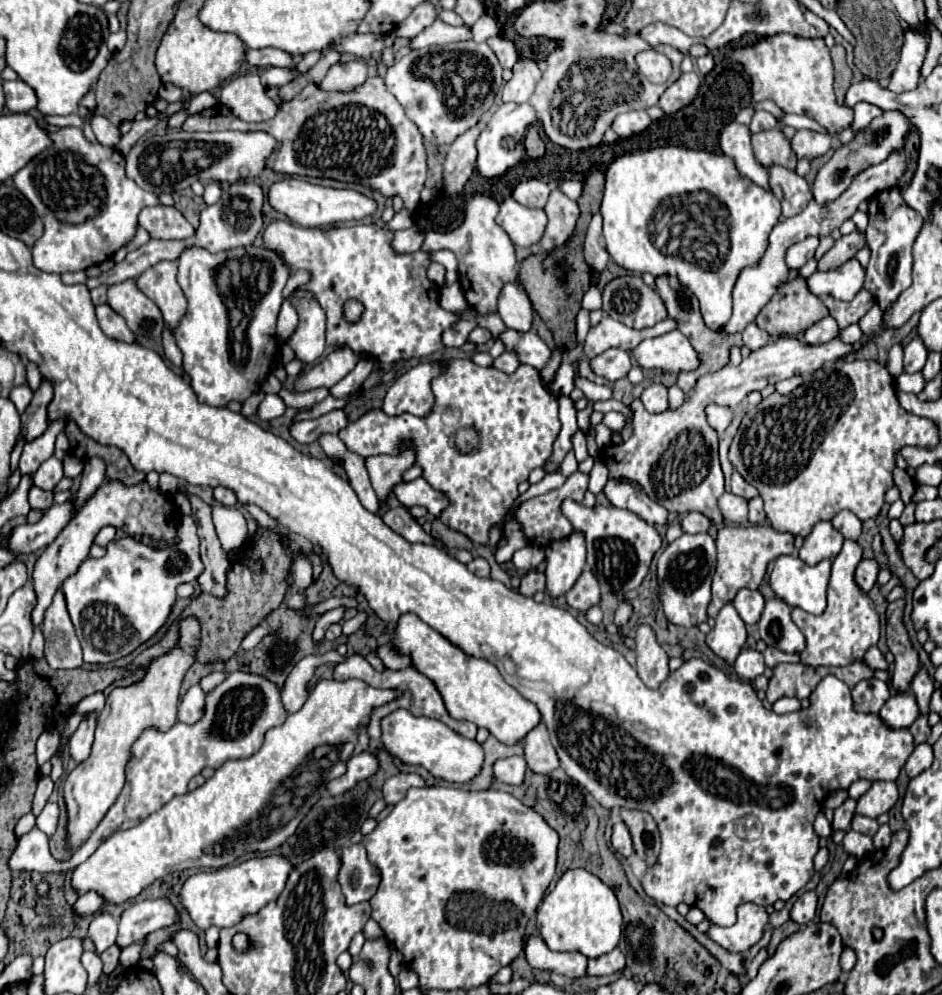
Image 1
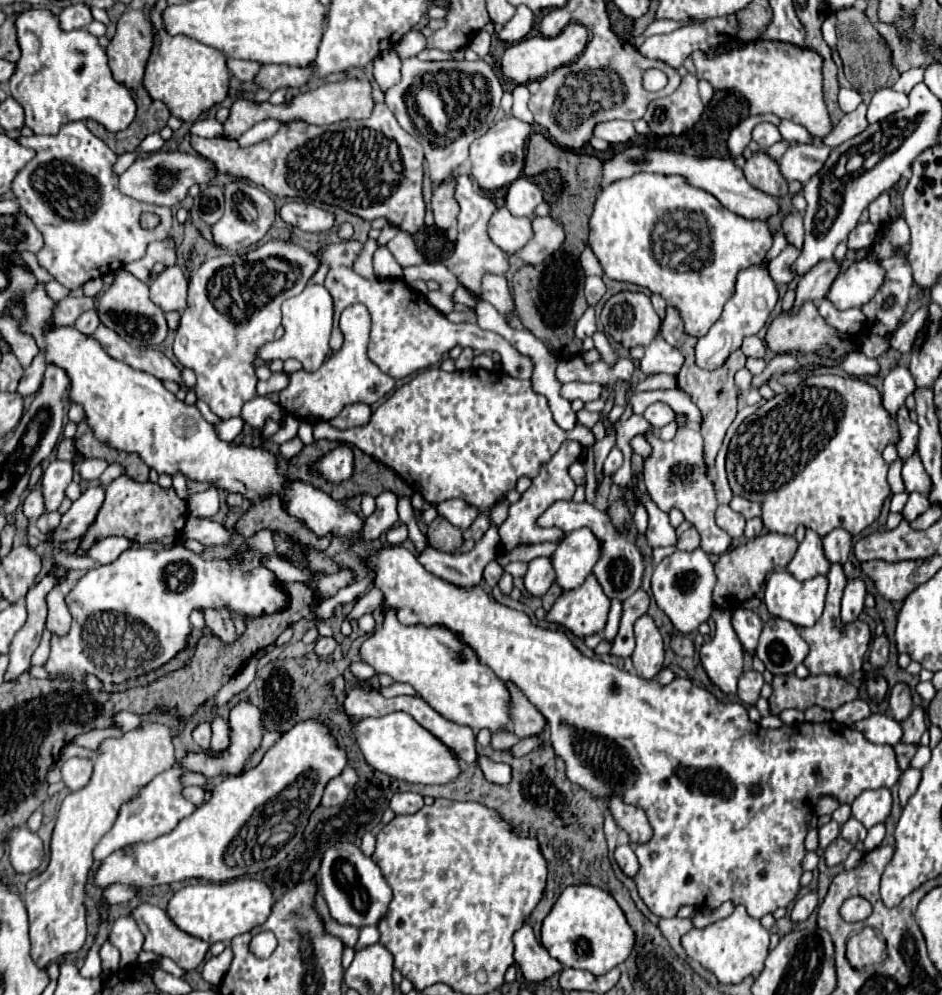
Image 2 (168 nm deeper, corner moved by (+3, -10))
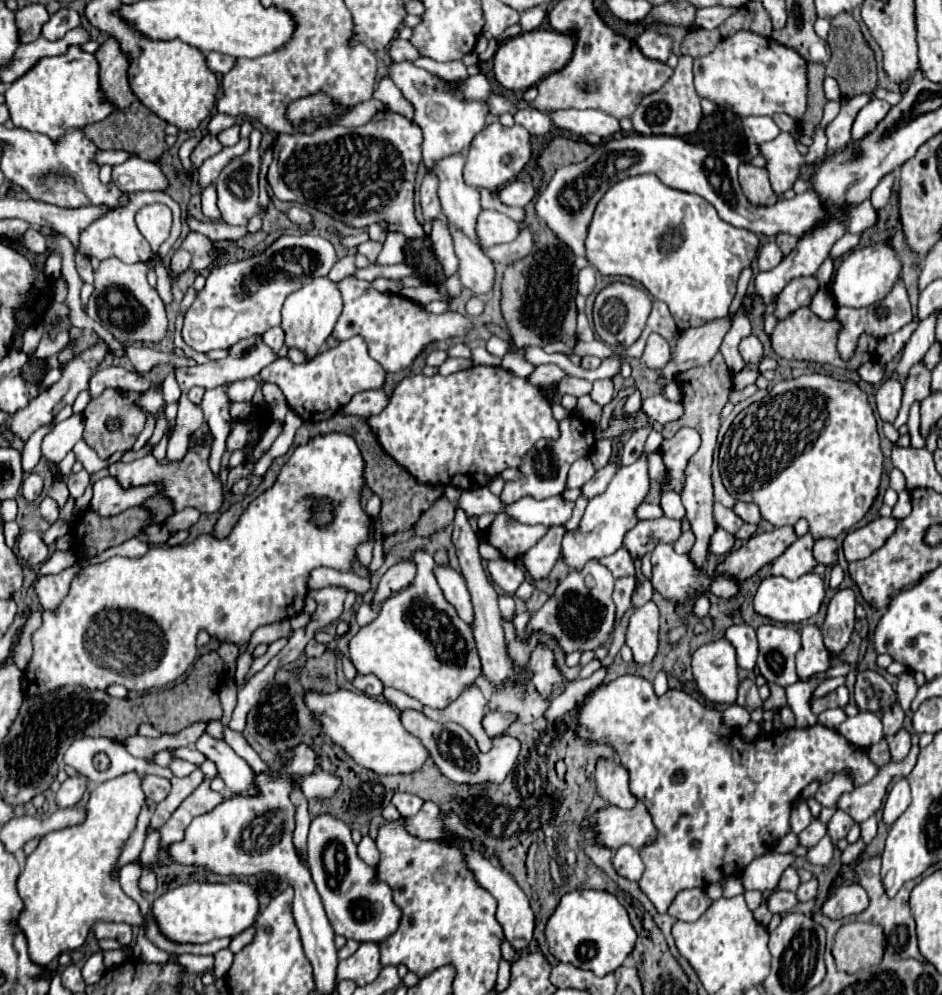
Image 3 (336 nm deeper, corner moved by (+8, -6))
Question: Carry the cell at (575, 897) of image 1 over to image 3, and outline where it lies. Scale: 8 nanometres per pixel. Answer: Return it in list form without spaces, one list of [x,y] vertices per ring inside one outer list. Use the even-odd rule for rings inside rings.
[[[576,890],[564,894],[556,912],[546,924],[546,940],[550,952],[560,962],[570,962],[576,968],[590,970],[596,976],[606,976],[622,966],[636,942],[636,930],[630,924],[626,908],[614,894],[600,890]]]

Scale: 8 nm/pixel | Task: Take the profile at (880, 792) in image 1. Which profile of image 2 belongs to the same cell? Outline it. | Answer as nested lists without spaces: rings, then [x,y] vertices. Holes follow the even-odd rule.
[[[889,788],[865,790],[861,796],[855,798],[851,804],[853,818],[859,820],[865,828],[871,828],[879,822],[885,822],[891,812],[891,792]]]

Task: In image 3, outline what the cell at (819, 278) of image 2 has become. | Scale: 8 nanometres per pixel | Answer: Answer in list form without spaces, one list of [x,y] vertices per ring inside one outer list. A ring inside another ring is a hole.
[[[808,276],[808,278],[794,278],[780,294],[776,300],[776,310],[774,316],[776,320],[784,320],[788,318],[794,310],[798,310],[800,306],[808,306],[812,296],[818,290],[818,280]]]

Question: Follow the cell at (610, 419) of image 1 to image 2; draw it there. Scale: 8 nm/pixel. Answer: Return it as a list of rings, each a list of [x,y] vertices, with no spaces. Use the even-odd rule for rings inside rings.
[[[635,436],[629,444],[631,444],[631,450],[633,450],[635,454],[643,456],[643,458],[647,458],[649,452],[651,452],[651,446],[649,446],[649,442],[647,442],[643,436]]]

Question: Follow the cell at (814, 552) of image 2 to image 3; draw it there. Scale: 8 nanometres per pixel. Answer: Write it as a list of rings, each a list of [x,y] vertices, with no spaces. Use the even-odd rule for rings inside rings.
[[[810,534],[798,538],[792,546],[788,546],[788,550],[782,556],[778,556],[772,562],[770,574],[784,576],[788,580],[796,580],[796,578],[812,572],[812,568],[816,566],[816,560],[812,556],[812,546],[814,546],[814,540]]]

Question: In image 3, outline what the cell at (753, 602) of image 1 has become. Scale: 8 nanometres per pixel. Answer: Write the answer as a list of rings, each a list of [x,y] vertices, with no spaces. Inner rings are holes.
[[[736,624],[726,630],[726,640],[736,648],[738,666],[744,670],[754,670],[756,656],[758,656],[756,630],[746,624]]]

